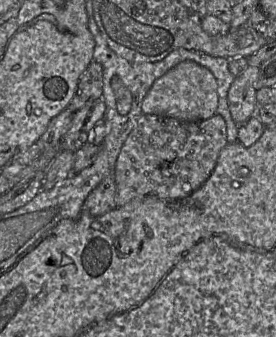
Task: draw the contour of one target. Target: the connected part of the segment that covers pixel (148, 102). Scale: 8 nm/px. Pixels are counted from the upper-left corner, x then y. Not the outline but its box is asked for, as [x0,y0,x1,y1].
[142,61,217,121]

